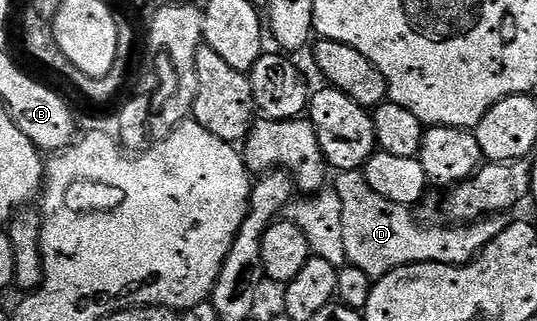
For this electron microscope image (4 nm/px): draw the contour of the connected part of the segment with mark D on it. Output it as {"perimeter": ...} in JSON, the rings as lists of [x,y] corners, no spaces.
{"perimeter":[[[340,170],[334,178],[333,189],[341,200],[345,256],[350,265],[361,268],[361,272],[373,280],[418,262],[463,266],[472,262],[494,238],[501,236],[509,224],[508,215],[501,213],[466,224],[422,226],[415,219],[416,211],[412,207],[393,204],[393,200],[377,196],[377,192],[369,188],[362,170]]]}

